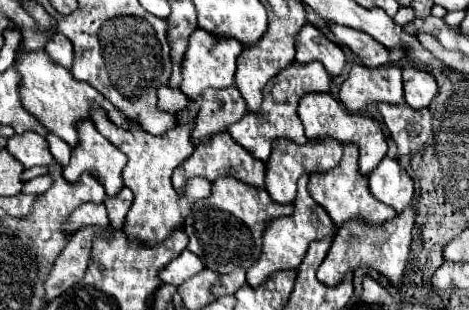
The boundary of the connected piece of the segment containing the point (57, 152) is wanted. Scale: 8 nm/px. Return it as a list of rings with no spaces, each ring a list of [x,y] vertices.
[[[48,135],[46,139],[48,139],[48,145],[50,145],[50,153],[64,167],[70,159],[70,145],[66,141],[62,141],[60,137],[56,137],[56,135]]]

